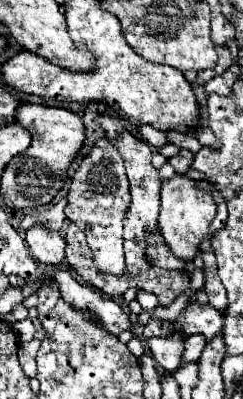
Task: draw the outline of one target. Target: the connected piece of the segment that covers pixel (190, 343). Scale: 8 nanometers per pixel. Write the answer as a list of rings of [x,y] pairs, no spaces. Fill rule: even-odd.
[[[200,333],[186,337],[186,339],[184,339],[186,351],[184,351],[184,355],[182,355],[182,365],[184,365],[184,363],[190,363],[190,361],[198,361],[204,345],[206,345],[206,339],[203,335],[200,335]]]

